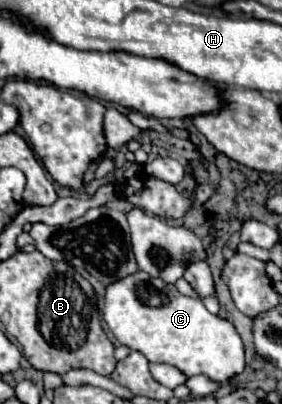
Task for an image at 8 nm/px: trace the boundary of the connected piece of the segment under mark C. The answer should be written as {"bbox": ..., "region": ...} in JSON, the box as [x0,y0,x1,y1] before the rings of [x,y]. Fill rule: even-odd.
{"bbox":[104,272,244,382],"region":[[[136,272],[106,288],[104,322],[120,344],[140,350],[150,362],[170,364],[184,376],[204,374],[212,382],[226,382],[244,372],[244,344],[232,322],[210,314],[200,300],[182,296],[174,286],[166,286],[168,302],[158,308],[144,302],[144,292],[152,292],[152,278],[144,272]]]}

